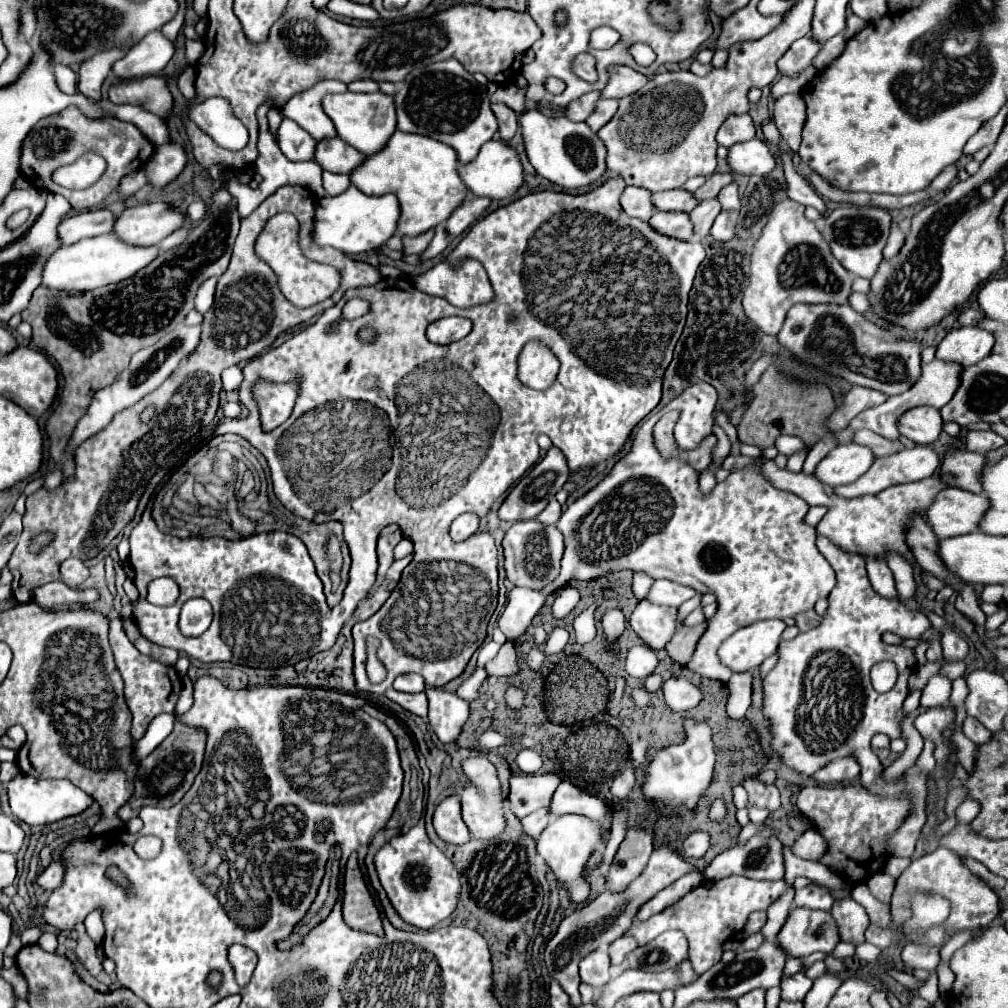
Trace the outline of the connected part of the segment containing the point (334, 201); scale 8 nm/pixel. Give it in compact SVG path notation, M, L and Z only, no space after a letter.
M349 185L343 193L335 197L317 199L315 213L315 241L319 245L331 245L347 255L367 253L381 247L397 229L399 221L399 201L395 195L371 197L361 193L355 185Z

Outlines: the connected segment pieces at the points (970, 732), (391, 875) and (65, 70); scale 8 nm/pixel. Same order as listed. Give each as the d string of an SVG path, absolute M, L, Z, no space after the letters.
M971 717L965 719L963 733L965 733L965 737L969 737L977 745L985 745L991 739L991 733L987 733L987 729L983 729L983 725L979 725L979 721L975 721Z
M424 816L414 829L389 839L381 847L381 867L383 869L377 871L381 887L385 889L395 911L403 917L405 923L413 927L435 927L439 921L449 917L459 903L459 873L453 863L431 843Z
M55 65L55 77L57 77L57 85L63 93L67 95L73 95L77 91L77 75L71 67L65 67L65 65Z

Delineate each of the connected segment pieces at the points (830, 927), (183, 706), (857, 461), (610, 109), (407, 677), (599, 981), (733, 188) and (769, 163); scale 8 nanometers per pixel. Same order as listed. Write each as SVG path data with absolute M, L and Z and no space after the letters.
M795 909L775 941L787 949L787 957L803 959L815 951L831 953L839 943L839 931L831 913Z
M185 677L183 679L183 691L181 691L179 701L177 701L177 713L181 715L181 713L189 711L191 705L193 705L193 683L191 683L191 679Z
M847 443L835 447L819 465L815 475L829 487L857 481L873 465L875 455L865 445Z
M599 99L597 105L595 105L595 111L587 117L587 125L593 129L593 131L599 131L605 123L611 121L611 117L617 113L617 101L615 99Z
M405 673L405 675L399 675L395 681L393 681L393 687L395 691L405 691L405 693L421 693L425 689L425 681L421 675L415 675L415 673Z
M595 949L595 953L589 953L587 957L583 957L583 961L579 961L579 975L583 983L589 983L591 987L599 989L607 983L607 979L611 977L609 973L609 955L603 949Z
M731 183L731 185L723 187L723 189L719 191L719 203L721 203L721 207L723 207L725 211L729 211L729 209L739 209L739 207L741 207L741 205L739 205L739 185L737 185L737 183Z
M751 139L741 145L733 145L729 149L727 163L733 173L741 175L767 175L775 169L777 157L773 155L767 141Z

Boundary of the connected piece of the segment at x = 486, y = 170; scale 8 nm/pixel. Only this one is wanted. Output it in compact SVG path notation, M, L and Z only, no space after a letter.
M501 139L487 141L481 147L481 151L479 151L475 161L459 167L459 175L461 175L463 183L467 185L467 189L473 195L489 197L489 199L507 199L507 197L515 195L521 189L523 181L525 181L525 173L523 173L523 165L521 165L519 153L509 143L505 143Z

